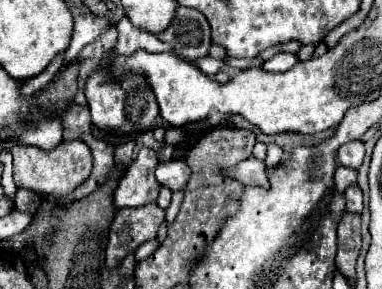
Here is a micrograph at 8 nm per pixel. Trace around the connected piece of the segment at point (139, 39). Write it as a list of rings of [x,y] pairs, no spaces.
[[[123,16],[119,20],[117,30],[119,30],[119,42],[113,50],[115,54],[131,54],[139,48],[143,48],[147,52],[169,52],[167,44],[163,44],[157,36],[151,36],[149,32],[135,28],[127,16]]]

